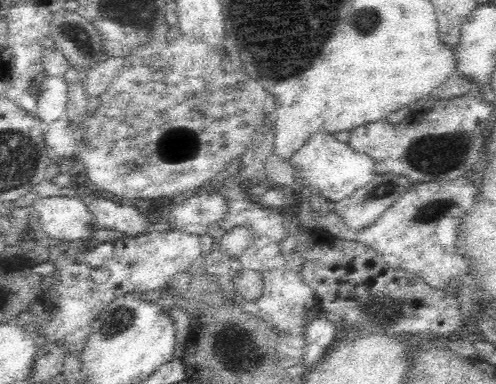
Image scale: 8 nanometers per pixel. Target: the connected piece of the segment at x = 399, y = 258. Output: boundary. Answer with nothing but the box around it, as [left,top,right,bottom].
[315,179,478,289]

